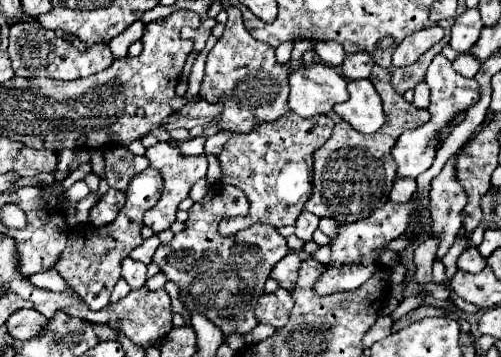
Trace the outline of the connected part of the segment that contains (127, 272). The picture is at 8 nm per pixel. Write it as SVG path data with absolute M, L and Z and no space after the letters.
M126 257L122 261L122 277L126 279L126 283L132 289L140 289L146 283L146 265L140 261L134 261L130 257Z

